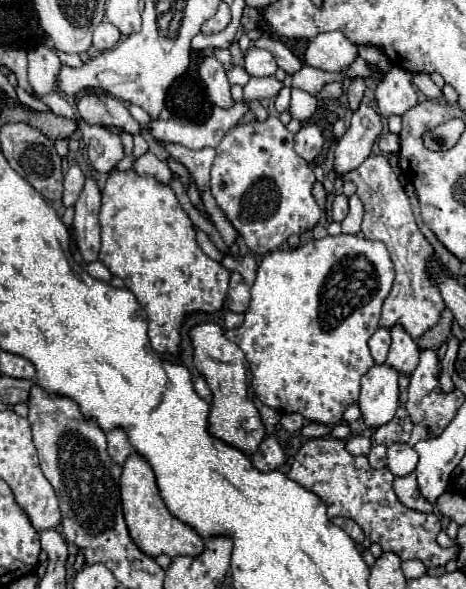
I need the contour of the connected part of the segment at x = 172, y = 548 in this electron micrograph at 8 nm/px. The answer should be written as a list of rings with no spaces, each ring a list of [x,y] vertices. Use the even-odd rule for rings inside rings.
[[[136,451],[124,463],[124,471],[120,477],[120,497],[122,497],[122,509],[124,509],[130,537],[146,555],[158,557],[160,553],[166,553],[168,557],[178,557],[178,555],[202,553],[204,539],[190,525],[182,523],[168,511],[168,507],[160,497],[150,463]]]

